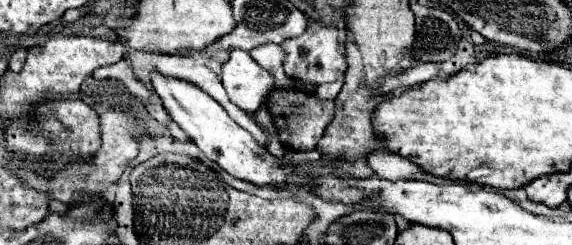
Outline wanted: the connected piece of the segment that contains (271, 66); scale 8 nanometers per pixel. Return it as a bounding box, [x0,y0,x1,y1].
[250,45,294,89]

